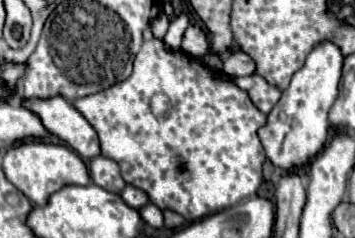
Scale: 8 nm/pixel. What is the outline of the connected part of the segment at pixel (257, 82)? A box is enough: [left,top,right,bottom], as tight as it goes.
[232,75,282,113]

